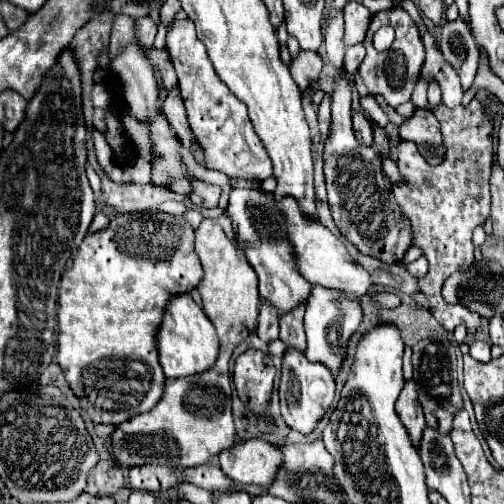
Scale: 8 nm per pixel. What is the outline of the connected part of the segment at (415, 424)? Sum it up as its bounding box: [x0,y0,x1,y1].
[396,379,426,447]

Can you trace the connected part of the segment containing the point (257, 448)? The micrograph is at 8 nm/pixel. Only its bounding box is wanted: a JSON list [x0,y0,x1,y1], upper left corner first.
[218,439,282,485]

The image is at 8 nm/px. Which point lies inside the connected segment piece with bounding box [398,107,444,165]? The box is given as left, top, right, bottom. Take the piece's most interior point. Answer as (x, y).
(422, 127)

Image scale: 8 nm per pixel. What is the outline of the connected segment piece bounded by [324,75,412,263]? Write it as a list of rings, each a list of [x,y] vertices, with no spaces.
[[[346,75],[336,77],[332,93],[332,127],[324,149],[324,173],[328,187],[328,203],[332,217],[340,233],[364,255],[372,255],[386,263],[396,263],[410,243],[410,227],[400,217],[398,203],[392,195],[390,179],[384,175],[380,165],[380,153],[374,147],[362,147],[352,131],[352,109],[350,109],[350,83]]]

